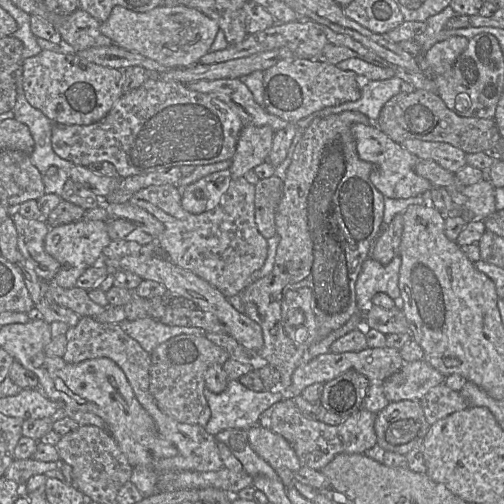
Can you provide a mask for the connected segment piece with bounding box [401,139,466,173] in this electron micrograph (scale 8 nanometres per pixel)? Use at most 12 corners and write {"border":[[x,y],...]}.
{"border":[[408,139],[401,145],[452,173],[466,153],[449,143]]}

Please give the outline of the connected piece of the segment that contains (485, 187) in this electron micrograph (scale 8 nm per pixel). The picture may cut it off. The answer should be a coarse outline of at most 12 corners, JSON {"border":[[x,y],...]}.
{"border":[[488,180],[462,187],[463,215],[484,221],[496,212],[495,187]]}

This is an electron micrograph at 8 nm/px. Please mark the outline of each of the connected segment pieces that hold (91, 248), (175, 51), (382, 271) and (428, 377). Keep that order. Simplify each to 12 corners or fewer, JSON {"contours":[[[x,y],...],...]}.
{"contours":[[[107,222],[50,228],[46,252],[60,263],[51,281],[76,287],[111,242]],[[181,4],[115,6],[112,44],[169,69],[198,63],[219,29]],[[371,257],[356,281],[358,311],[366,312],[377,293],[397,304],[401,257],[387,265]],[[425,359],[383,382],[389,402],[420,401],[445,377]]]}

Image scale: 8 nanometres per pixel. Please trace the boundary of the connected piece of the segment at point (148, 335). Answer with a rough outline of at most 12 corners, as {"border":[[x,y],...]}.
{"border":[[148,317],[121,328],[148,353],[178,335],[202,336],[197,327],[169,326]]}

